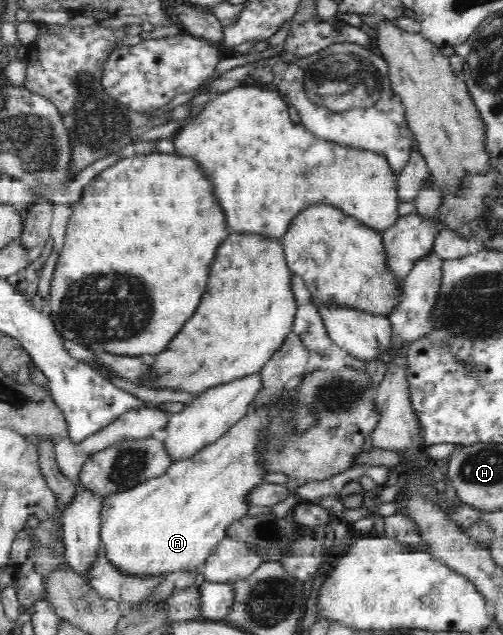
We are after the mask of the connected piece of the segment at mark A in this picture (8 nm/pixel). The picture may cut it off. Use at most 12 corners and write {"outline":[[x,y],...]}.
{"outline":[[272,415],[105,499],[126,575],[201,570],[269,473]]}

